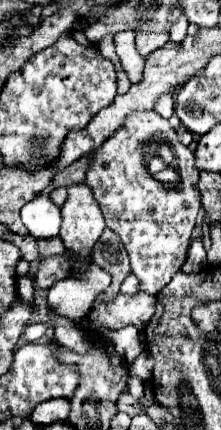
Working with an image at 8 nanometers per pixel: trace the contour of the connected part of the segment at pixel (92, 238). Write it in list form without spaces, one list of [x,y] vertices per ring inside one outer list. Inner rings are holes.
[[[80,182],[68,186],[68,198],[62,206],[60,238],[72,252],[90,260],[90,250],[106,228],[100,206],[96,204],[92,190]]]

